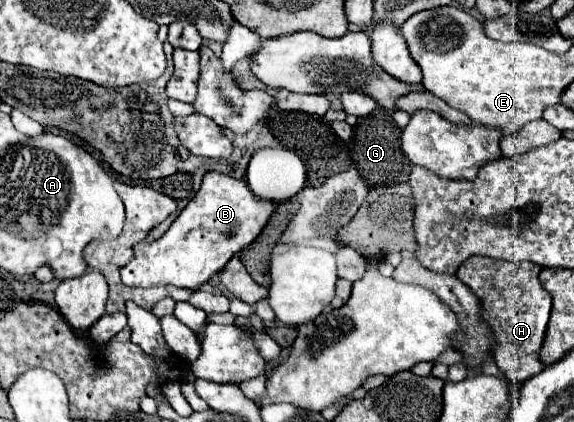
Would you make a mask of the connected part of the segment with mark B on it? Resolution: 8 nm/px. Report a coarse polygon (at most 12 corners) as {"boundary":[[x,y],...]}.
{"boundary":[[207,172],[169,230],[133,246],[125,286],[199,290],[273,210]]}

